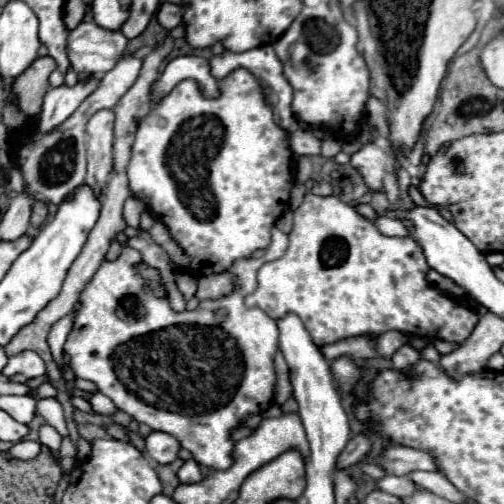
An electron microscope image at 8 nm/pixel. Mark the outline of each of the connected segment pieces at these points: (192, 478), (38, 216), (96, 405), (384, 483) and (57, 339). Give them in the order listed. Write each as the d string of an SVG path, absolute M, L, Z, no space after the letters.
M189 458L189 460L183 462L183 466L179 468L177 476L179 476L179 480L181 480L183 484L197 484L197 482L203 480L201 468L199 468L199 464L197 464L193 458Z
M37 200L35 206L33 206L33 214L31 214L31 226L41 228L45 224L45 220L47 220L47 214L49 214L47 204L41 202L41 200Z
M89 394L87 402L89 402L89 404L93 406L93 410L99 412L99 414L113 414L113 412L115 412L115 404L113 404L107 396L103 396L103 394Z
M391 474L385 476L383 480L379 480L377 486L379 486L379 490L389 492L393 496L401 496L401 498L413 496L413 492L419 490L407 476L391 476Z
M77 302L77 304L75 304L75 308L73 308L73 310L71 310L65 318L61 318L61 320L59 320L59 322L51 328L49 338L47 338L49 348L51 348L51 354L53 354L53 360L57 362L57 366L61 366L63 376L65 376L65 380L67 380L67 382L75 380L75 376L73 376L73 372L71 372L69 368L65 368L65 362L63 362L63 344L65 344L65 338L67 338L69 330L73 328L75 314L79 312L79 308L81 308L81 302Z

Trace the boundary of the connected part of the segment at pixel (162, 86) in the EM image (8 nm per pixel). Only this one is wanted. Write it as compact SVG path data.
M179 56L171 60L165 68L165 72L159 76L159 80L153 86L155 100L163 98L167 92L175 88L181 80L197 80L199 86L203 88L205 96L217 96L217 80L209 72L209 60L199 58L199 56Z

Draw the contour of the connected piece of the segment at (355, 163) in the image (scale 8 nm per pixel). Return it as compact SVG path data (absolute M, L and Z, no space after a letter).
M375 142L365 144L359 152L351 156L351 166L363 176L371 192L379 192L383 188L383 178L389 168L387 164L389 164L389 154Z

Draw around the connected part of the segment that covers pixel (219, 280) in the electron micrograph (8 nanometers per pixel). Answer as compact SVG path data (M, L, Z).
M211 274L199 278L199 290L197 298L219 298L223 294L231 292L231 276L229 274Z

